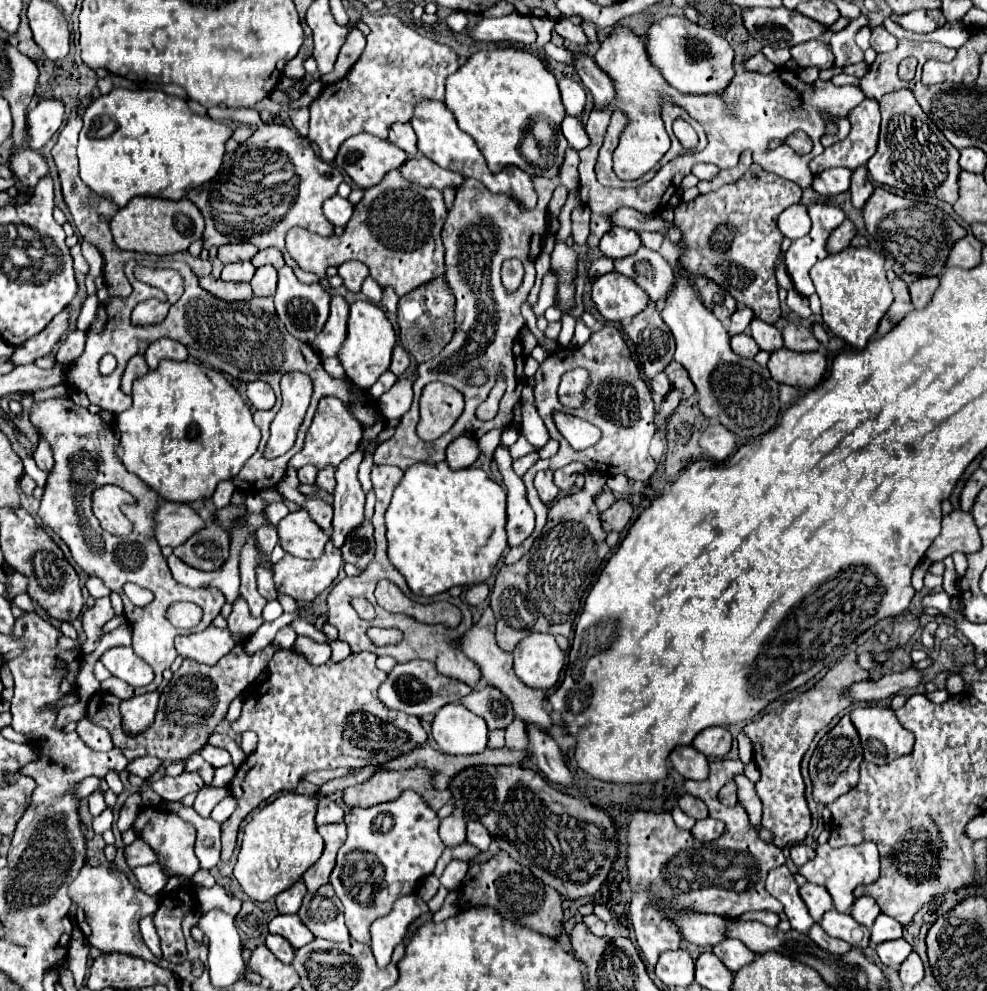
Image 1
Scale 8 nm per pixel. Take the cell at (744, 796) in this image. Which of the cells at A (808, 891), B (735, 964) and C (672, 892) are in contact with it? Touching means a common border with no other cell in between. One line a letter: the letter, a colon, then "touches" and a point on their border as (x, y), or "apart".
A: apart
B: apart
C: touches (747, 814)

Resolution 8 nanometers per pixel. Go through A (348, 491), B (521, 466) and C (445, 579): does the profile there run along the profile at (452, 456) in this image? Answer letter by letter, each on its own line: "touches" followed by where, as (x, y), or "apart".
A: apart
B: apart
C: touches (455, 469)

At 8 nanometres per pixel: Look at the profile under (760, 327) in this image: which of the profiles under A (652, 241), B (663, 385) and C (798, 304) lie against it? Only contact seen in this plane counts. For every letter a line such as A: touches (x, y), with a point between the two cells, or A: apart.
A: apart
B: apart
C: apart

